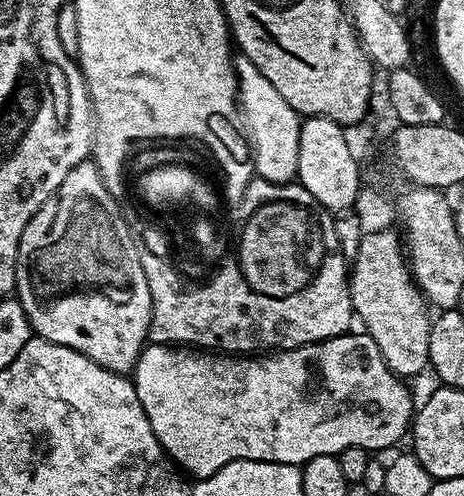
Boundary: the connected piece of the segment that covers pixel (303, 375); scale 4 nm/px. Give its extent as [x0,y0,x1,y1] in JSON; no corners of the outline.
[133,333,416,480]

